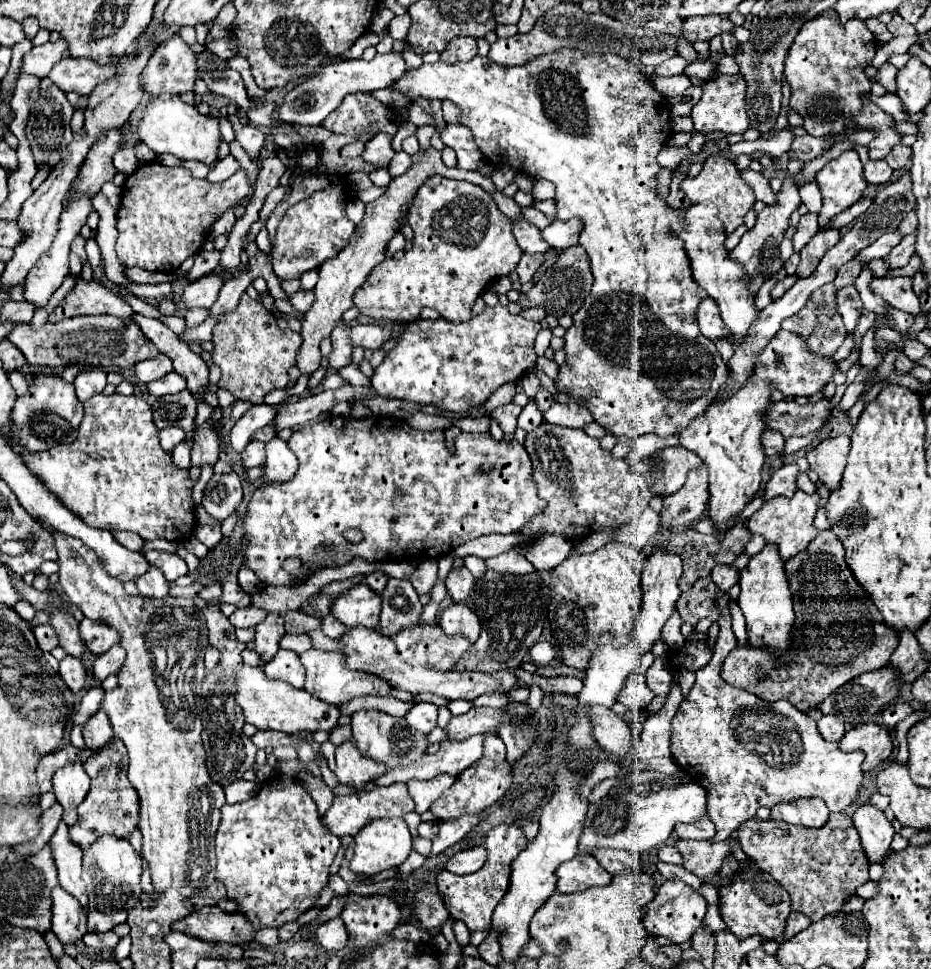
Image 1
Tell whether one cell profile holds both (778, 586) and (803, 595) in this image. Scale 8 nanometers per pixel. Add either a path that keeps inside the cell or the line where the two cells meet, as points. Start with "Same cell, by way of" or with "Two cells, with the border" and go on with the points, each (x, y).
Two cells, with the border (788, 648), (791, 644), (791, 629), (794, 625), (795, 612), (793, 609), (793, 596), (789, 589), (788, 579), (784, 568), (785, 561)

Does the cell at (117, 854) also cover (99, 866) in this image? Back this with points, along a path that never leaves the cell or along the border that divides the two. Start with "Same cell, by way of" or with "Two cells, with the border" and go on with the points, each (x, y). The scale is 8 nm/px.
Same cell, by way of (108, 863)

